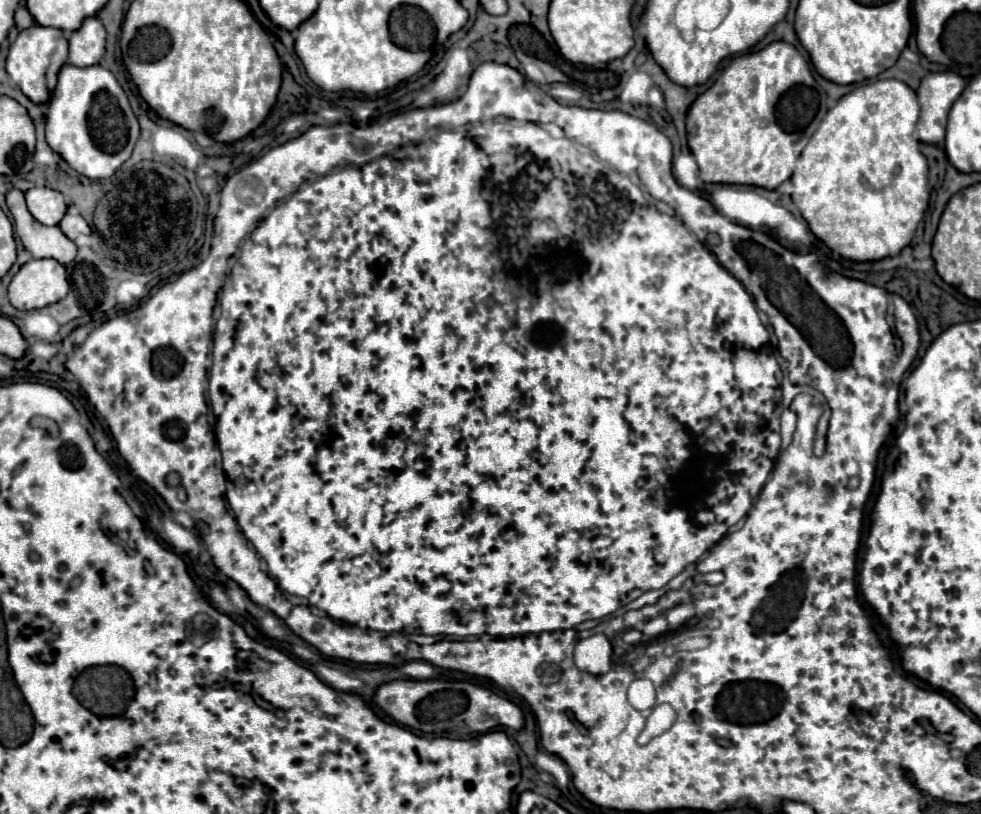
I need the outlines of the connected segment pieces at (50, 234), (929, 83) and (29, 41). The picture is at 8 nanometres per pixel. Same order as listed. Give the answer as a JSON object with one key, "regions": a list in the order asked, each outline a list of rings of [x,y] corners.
{"regions":[[[[12,188],[6,194],[6,204],[14,216],[18,238],[34,258],[54,258],[60,264],[70,264],[76,258],[76,244],[58,226],[44,226],[28,212],[22,190]]],[[[930,72],[922,78],[918,88],[920,118],[914,128],[916,140],[938,148],[944,146],[946,116],[964,88],[964,78],[954,72]]],[[[34,24],[22,30],[16,42],[10,46],[6,58],[6,72],[32,102],[40,104],[50,100],[56,86],[58,70],[66,64],[66,58],[68,58],[68,38],[64,38],[64,32],[58,28],[44,28],[40,24]]]]}

